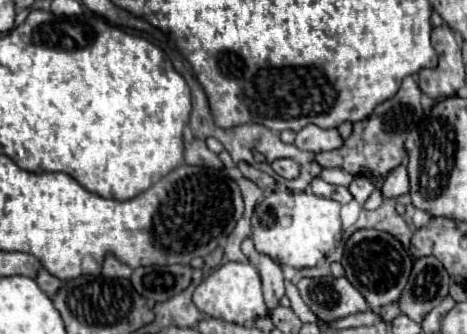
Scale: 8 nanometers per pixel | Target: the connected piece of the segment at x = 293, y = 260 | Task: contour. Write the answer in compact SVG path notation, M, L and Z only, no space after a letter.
M273 192L255 206L251 216L253 242L257 252L271 256L279 264L289 264L293 268L317 266L335 248L335 238L341 234L341 204L335 200L319 198L313 194L283 194Z

